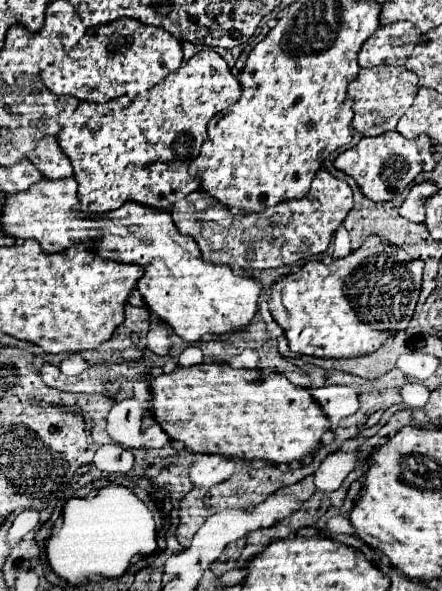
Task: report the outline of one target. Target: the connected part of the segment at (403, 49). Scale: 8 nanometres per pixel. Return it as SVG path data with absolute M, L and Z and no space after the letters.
M409 21L381 25L377 33L363 43L359 51L359 65L405 65L419 37L421 31L413 27Z

